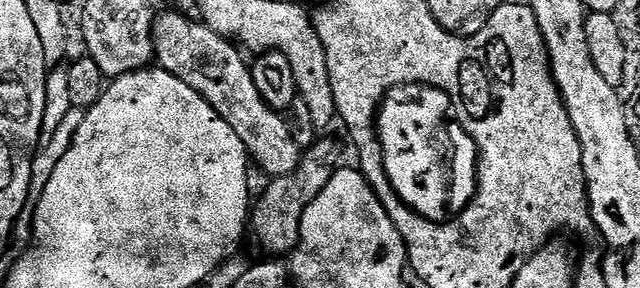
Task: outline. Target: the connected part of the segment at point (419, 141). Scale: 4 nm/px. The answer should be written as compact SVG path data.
M419 83L392 87L381 100L377 112L377 141L384 178L411 210L432 223L446 222L451 215L450 172L433 140L441 122L450 115L451 104L447 93L437 87L423 87Z

